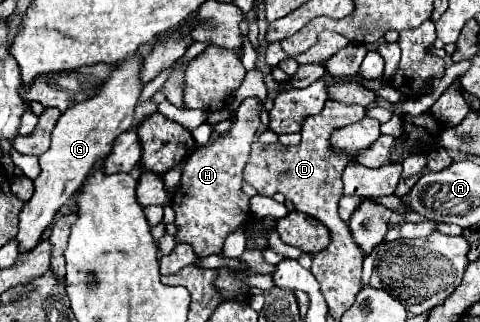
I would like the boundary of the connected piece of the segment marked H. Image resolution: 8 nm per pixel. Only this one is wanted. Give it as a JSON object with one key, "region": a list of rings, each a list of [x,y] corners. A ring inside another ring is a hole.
{"region":[[[244,99],[236,111],[230,131],[196,149],[184,163],[182,181],[172,195],[172,207],[176,211],[178,225],[176,241],[192,245],[198,257],[222,253],[226,237],[250,221],[250,197],[242,193],[242,171],[248,163],[250,145],[254,143],[256,129],[260,125],[258,103],[258,99]]]}

